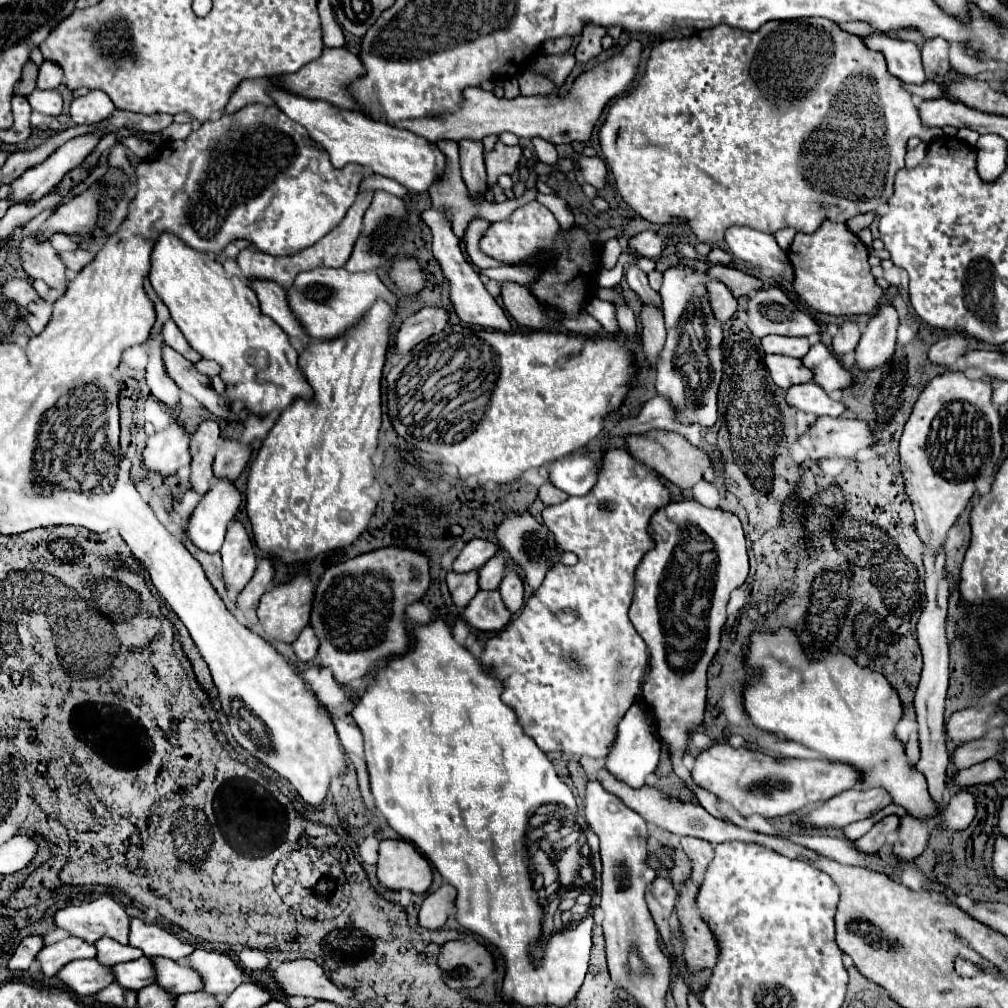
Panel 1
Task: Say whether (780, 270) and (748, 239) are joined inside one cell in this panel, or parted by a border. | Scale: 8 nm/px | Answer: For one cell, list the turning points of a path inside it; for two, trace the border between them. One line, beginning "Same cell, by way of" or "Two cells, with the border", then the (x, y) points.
Same cell, by way of (774, 265)

